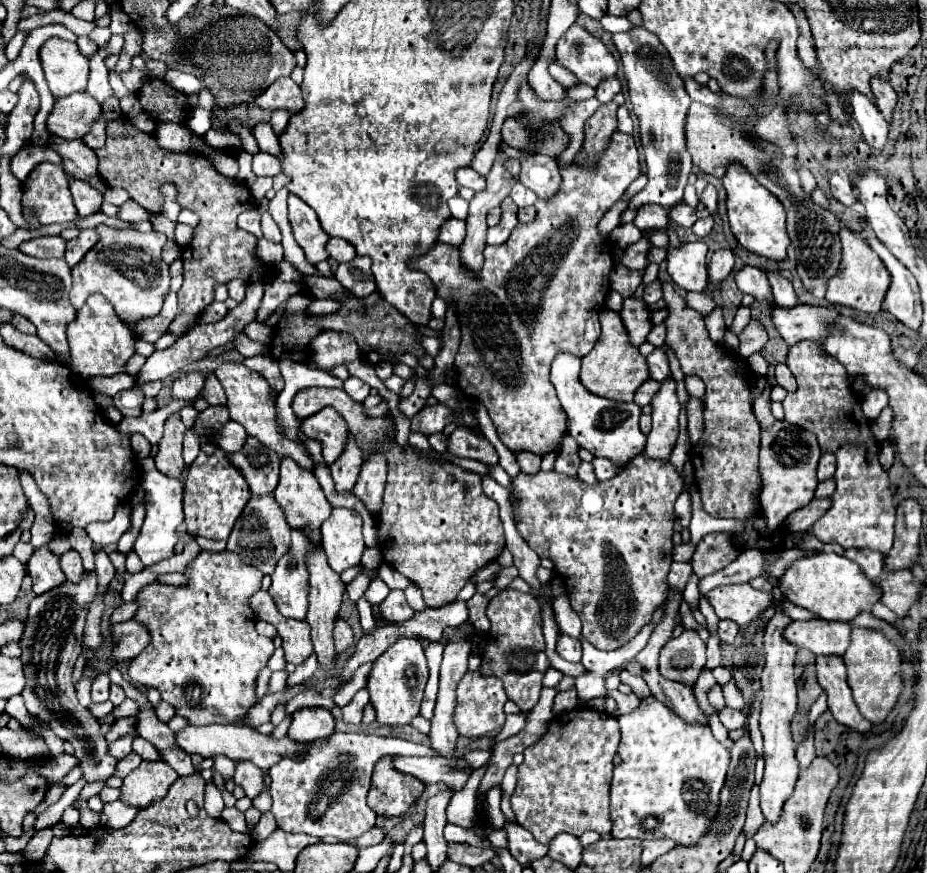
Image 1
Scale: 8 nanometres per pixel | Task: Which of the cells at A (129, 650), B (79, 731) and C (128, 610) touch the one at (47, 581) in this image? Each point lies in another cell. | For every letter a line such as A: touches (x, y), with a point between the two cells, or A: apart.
A: apart
B: touches (53, 589)
C: apart

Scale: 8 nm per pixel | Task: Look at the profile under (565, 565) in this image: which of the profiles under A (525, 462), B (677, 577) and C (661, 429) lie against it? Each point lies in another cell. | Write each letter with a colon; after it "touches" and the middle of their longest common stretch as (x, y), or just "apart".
A: touches (530, 474)
B: touches (667, 575)
C: touches (654, 459)

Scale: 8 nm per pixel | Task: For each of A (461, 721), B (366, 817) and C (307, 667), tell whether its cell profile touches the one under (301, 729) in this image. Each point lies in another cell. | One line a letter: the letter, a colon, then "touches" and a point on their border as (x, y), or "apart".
A: apart
B: touches (323, 739)
C: apart

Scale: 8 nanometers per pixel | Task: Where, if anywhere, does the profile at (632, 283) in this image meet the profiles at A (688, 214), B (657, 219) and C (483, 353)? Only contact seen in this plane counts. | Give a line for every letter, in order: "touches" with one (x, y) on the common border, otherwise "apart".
A: apart
B: apart
C: touches (609, 276)

